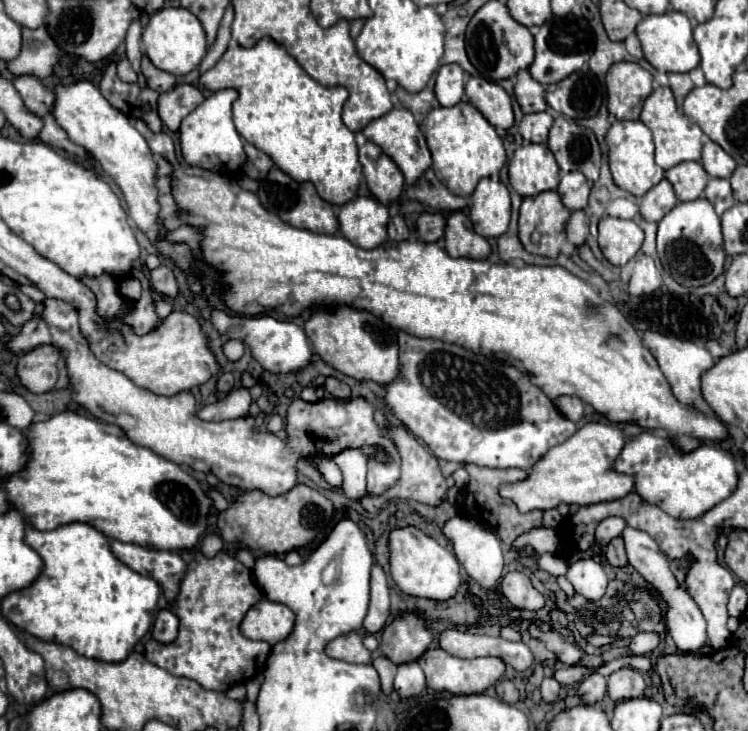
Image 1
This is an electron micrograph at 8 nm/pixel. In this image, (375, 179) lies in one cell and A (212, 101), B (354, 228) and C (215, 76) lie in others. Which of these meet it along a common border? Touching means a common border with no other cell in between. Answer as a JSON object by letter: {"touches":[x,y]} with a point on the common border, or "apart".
{"A":"apart","B":{"touches":[378,200]},"C":{"touches":[361,164]}}

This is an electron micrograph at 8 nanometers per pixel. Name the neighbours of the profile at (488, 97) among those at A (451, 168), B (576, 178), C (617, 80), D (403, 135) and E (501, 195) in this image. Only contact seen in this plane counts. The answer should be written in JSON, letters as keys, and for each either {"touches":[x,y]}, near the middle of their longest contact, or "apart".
{"A":{"touches":[481,114]},"B":"apart","C":"apart","D":"apart","E":"apart"}

